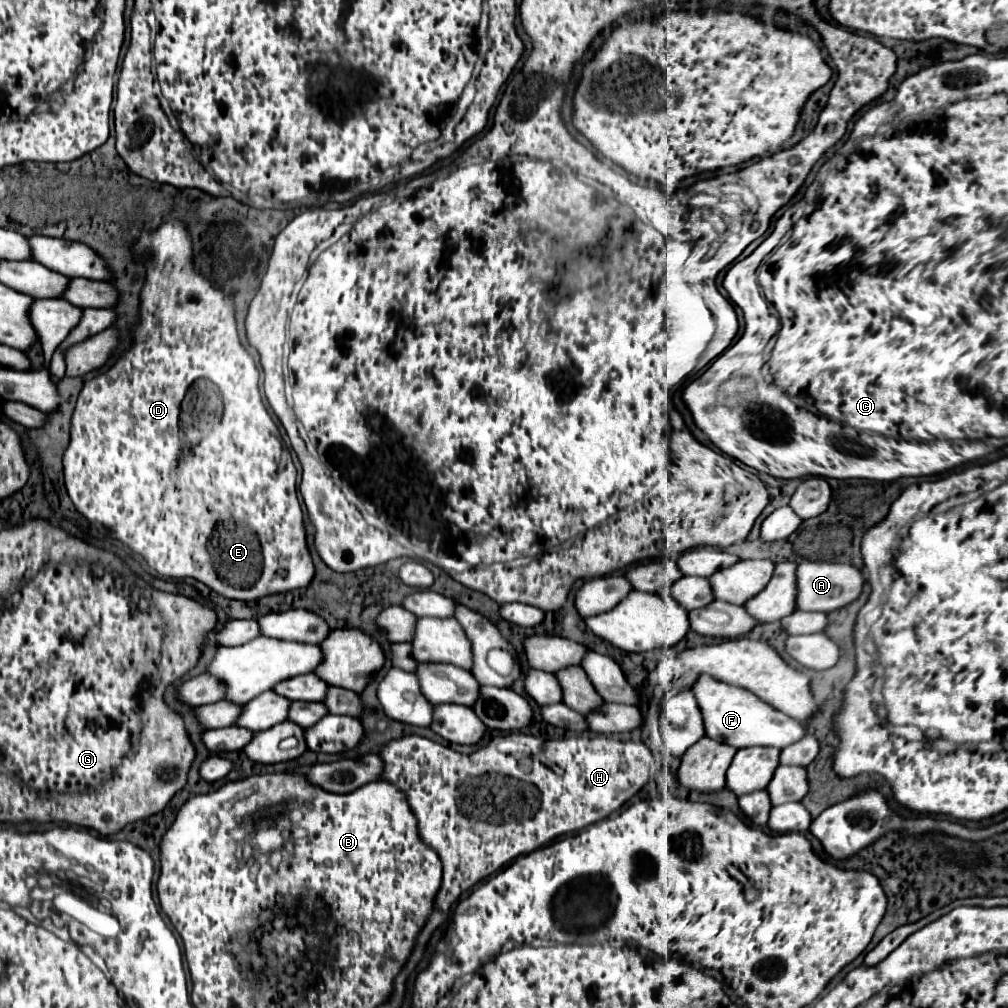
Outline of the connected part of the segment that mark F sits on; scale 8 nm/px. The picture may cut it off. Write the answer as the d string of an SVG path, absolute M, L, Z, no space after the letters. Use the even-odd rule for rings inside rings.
M699 676L699 680L693 686L693 694L703 714L705 736L717 742L725 742L735 748L771 746L781 750L805 736L805 730L799 720L775 710L773 706L769 706L745 688L723 684L711 676Z

